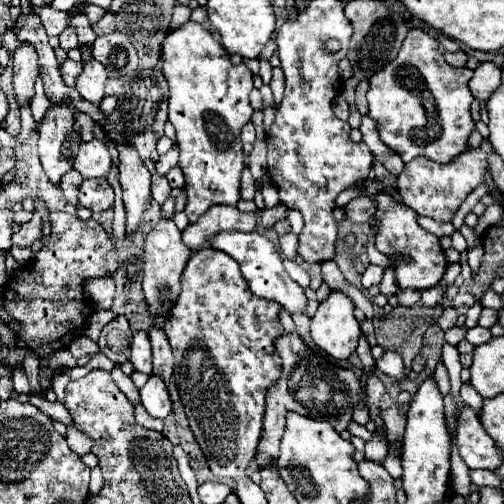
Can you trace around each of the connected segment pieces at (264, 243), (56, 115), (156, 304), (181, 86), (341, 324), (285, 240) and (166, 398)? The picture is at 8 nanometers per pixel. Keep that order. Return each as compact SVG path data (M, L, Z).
M226 231L218 233L211 240L211 247L217 250L222 250L226 254L230 254L242 270L242 276L246 278L246 282L250 284L250 290L266 300L274 300L280 306L284 306L290 314L294 312L306 312L308 308L308 298L302 286L298 286L284 270L282 266L282 258L278 254L278 250L274 248L274 244L256 231L238 232Z
M50 102L38 128L38 154L50 182L58 184L62 174L72 168L82 140L74 112L62 102Z
M160 220L154 230L148 234L144 244L144 278L142 278L142 290L146 296L146 302L150 306L150 314L166 316L170 312L170 306L174 304L174 298L180 290L180 276L182 270L190 258L190 250L182 246L182 232L174 224L174 220Z
M188 20L186 24L168 30L162 42L162 74L168 80L170 96L168 96L168 116L170 122L176 128L176 142L180 146L180 162L186 176L186 192L188 192L188 204L186 214L190 222L196 222L210 206L214 204L230 204L236 206L240 200L240 176L244 170L244 152L240 142L240 130L252 116L252 106L248 100L252 86L252 72L240 64L234 66L230 62L230 56L226 50L222 50L222 44L212 36L210 30L206 30L202 24L196 24Z
M330 290L328 298L320 302L316 314L312 316L312 324L310 324L310 330L312 330L312 338L316 342L316 346L320 350L324 350L326 354L342 360L342 358L348 358L356 346L358 346L358 338L362 334L360 330L360 324L358 320L354 318L354 302L342 292L342 290Z
M288 232L288 234L284 234L282 238L280 238L280 246L282 246L282 254L284 254L284 258L288 258L288 260L296 260L296 248L298 248L298 236L296 234L292 234L292 232Z
M152 374L148 378L148 382L144 384L144 388L140 390L142 396L142 404L148 410L150 416L156 418L166 418L172 412L172 402L170 402L170 394L166 390L166 382L162 376Z

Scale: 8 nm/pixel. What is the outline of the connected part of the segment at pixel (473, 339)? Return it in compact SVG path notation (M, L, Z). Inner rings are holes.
M474 326L474 328L466 330L466 336L464 336L464 338L466 338L470 344L478 346L478 344L484 344L484 342L488 342L488 340L492 338L492 334L490 334L490 330L488 330L488 328Z

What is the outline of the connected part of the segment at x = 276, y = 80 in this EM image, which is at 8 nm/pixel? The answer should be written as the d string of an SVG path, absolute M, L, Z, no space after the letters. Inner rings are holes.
M272 68L272 82L270 82L270 88L274 92L274 102L278 106L278 102L282 100L282 94L284 94L284 72L280 68Z

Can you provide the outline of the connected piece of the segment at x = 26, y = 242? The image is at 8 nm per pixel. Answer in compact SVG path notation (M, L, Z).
M34 214L34 218L30 222L20 226L18 234L12 234L12 244L22 246L22 248L30 248L40 238L40 232L42 232L42 220L38 214Z

